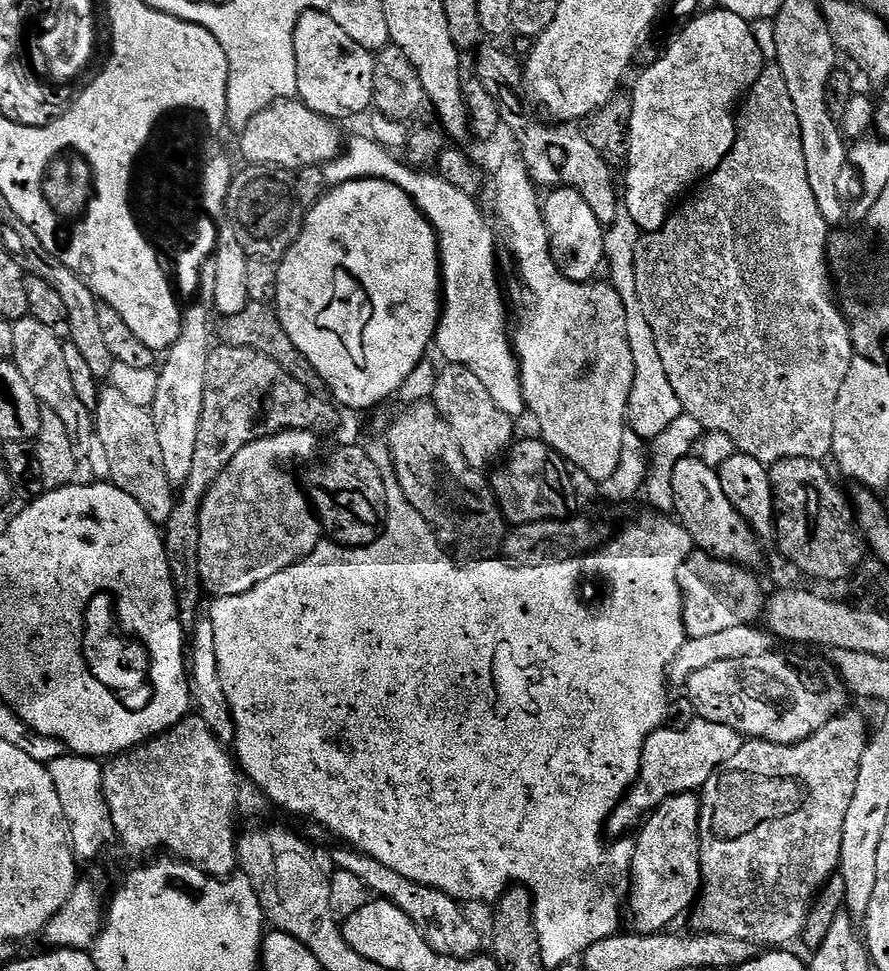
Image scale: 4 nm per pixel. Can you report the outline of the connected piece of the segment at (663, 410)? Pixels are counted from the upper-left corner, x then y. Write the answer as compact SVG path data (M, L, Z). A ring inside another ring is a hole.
M626 214L617 215L616 221L607 225L604 234L604 259L607 267L612 267L610 284L616 288L621 296L628 320L628 340L633 352L636 375L633 378L632 393L629 396L627 427L632 428L645 442L655 440L674 418L684 412L678 394L674 394L674 386L670 386L670 378L666 378L666 366L658 358L658 346L654 342L654 334L650 330L650 322L646 322L646 314L642 314L642 306L638 298L638 282L634 274L634 258L636 257L636 243L642 233L635 222Z

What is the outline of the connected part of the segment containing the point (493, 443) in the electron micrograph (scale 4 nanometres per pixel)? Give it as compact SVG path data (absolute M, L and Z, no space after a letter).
M448 364L437 371L436 385L432 387L430 400L441 418L452 427L452 435L460 443L462 454L472 468L487 469L487 464L494 463L500 455L501 459L509 451L514 440L513 417L494 406L486 386L482 386L482 382L478 382L478 378L474 378L474 374L470 374L470 370L461 364Z

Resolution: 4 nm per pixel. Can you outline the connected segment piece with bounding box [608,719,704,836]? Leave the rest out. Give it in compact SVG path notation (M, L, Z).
M696 719L688 722L685 728L668 728L661 726L650 734L644 743L644 753L639 761L640 776L632 789L628 788L621 803L612 812L608 820L608 828L614 835L639 829L642 821L649 814L655 813L660 804L669 800L671 796L678 796L683 792L695 793L703 789L700 782L700 772L704 772L704 744L700 744L700 724Z

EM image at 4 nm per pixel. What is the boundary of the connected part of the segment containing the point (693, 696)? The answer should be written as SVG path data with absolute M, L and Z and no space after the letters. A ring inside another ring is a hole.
M773 650L758 658L738 658L734 662L714 662L714 666L706 666L706 670L698 670L688 679L686 691L688 700L697 717L722 726L732 727L744 738L765 740L771 744L801 744L810 738L826 722L835 720L837 715L845 711L845 689L839 683L828 685L828 680L808 660L799 660L796 656L779 656Z

